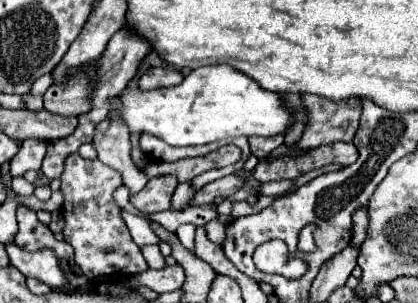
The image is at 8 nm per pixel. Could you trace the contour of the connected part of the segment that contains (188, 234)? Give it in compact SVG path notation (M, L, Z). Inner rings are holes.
M189 223L182 224L176 230L176 235L180 239L180 242L188 251L190 251L190 253L194 253L195 231L196 231L196 226Z

